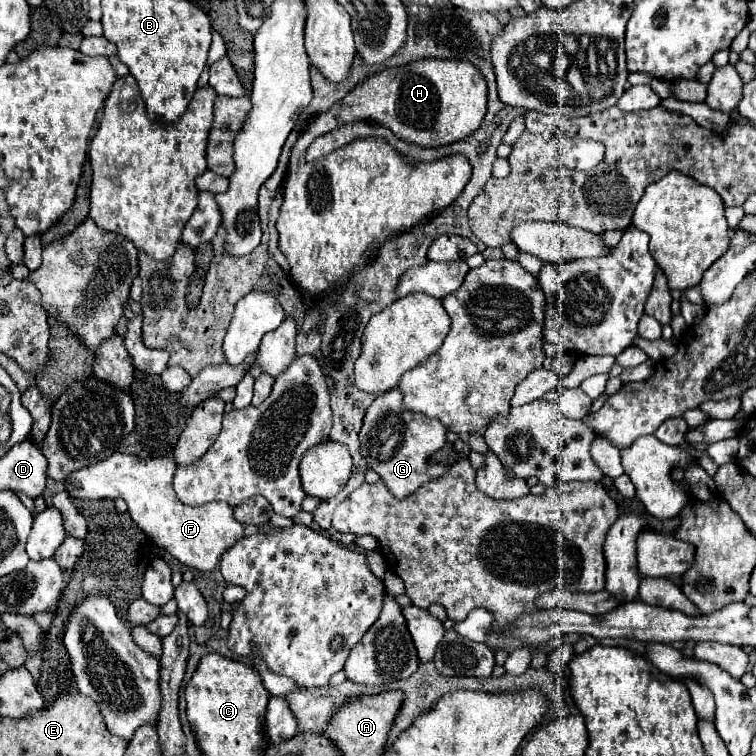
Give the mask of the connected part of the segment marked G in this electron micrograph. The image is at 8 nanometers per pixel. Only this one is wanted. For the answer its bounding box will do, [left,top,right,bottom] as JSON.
[359,389,447,499]

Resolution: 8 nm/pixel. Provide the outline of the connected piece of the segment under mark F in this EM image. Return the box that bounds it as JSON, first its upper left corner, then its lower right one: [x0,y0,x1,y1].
[65,453,243,571]

